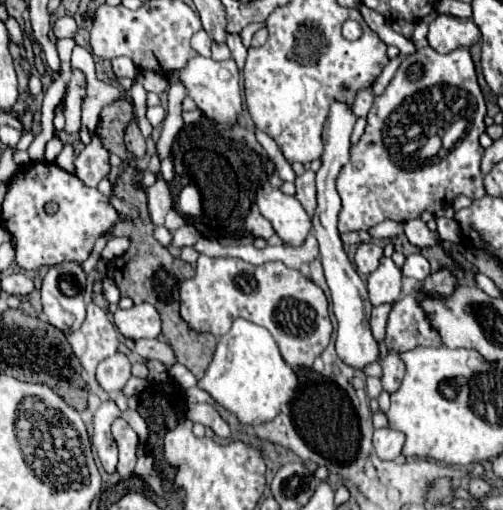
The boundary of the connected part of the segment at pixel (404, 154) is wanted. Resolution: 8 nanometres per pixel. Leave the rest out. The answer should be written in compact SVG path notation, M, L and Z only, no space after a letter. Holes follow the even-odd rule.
M423 47L417 49L413 55L405 57L393 81L385 89L385 93L375 99L373 109L367 115L365 133L361 141L355 147L351 147L351 159L347 161L347 167L343 167L335 183L343 201L339 211L339 231L343 233L367 231L369 227L385 219L403 223L409 219L417 219L423 211L437 213L449 207L457 195L467 195L469 199L481 199L485 195L483 175L479 171L483 157L479 135L485 131L483 117L485 117L485 99L477 83L475 65L469 55L469 49L459 47L447 55L441 55L431 47ZM457 117L467 121L467 129L461 135L461 139L447 151L447 155L421 157L419 151L423 149L427 139L431 135L445 133L443 129L447 129L447 125L451 125Z

